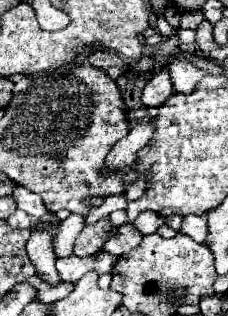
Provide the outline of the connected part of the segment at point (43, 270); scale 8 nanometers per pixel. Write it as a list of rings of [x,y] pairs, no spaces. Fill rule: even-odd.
[[[32,232],[30,240],[26,242],[26,250],[36,268],[36,276],[40,276],[50,286],[56,286],[56,284],[62,284],[64,280],[60,278],[60,274],[56,274],[52,240],[54,236],[48,232]]]

